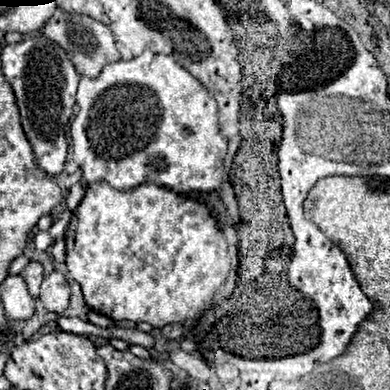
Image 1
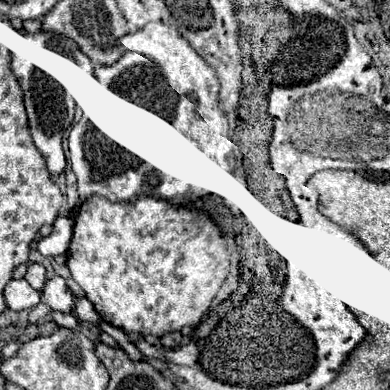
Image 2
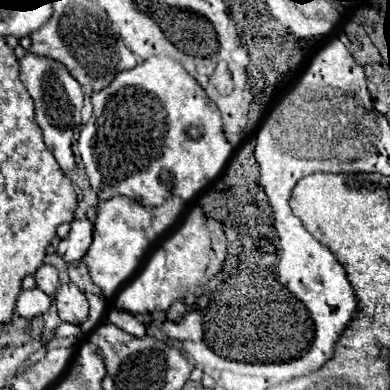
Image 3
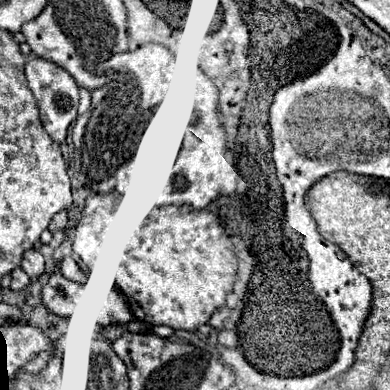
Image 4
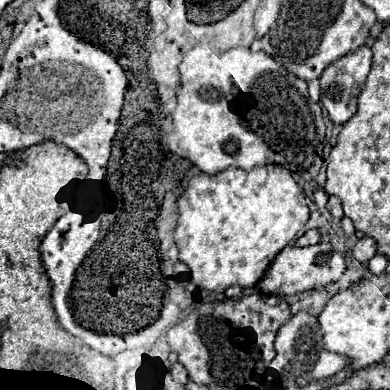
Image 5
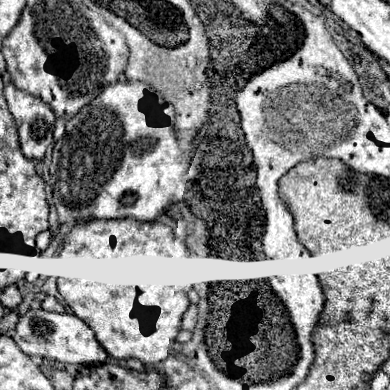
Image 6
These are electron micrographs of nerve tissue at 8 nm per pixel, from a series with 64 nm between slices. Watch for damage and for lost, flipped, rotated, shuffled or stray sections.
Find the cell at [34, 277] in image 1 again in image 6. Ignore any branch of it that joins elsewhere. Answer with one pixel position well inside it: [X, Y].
[11, 298]

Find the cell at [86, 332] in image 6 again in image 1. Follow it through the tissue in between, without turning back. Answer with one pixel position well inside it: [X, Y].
[56, 295]

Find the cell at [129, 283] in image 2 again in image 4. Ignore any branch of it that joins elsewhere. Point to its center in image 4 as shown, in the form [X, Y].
[174, 264]

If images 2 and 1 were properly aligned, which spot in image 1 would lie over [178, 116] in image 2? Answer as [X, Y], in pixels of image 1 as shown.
[160, 136]

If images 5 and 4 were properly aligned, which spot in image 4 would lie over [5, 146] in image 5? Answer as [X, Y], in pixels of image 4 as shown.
[382, 172]

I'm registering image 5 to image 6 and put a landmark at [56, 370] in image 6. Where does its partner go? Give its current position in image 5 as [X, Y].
[307, 301]

